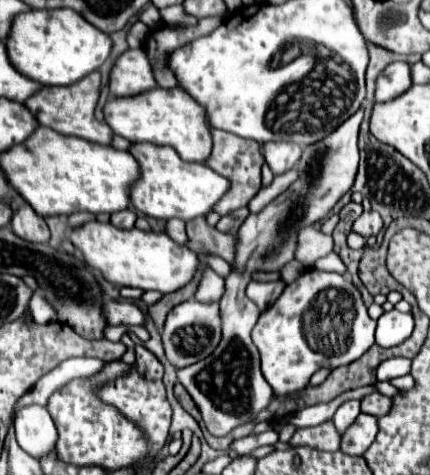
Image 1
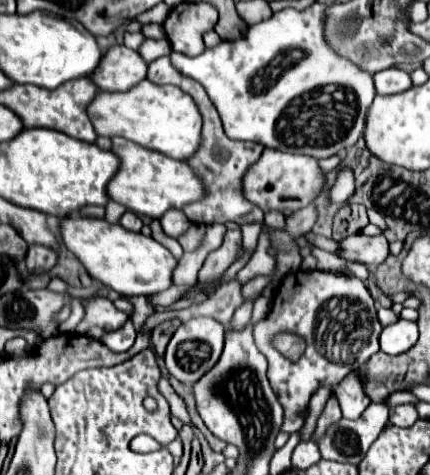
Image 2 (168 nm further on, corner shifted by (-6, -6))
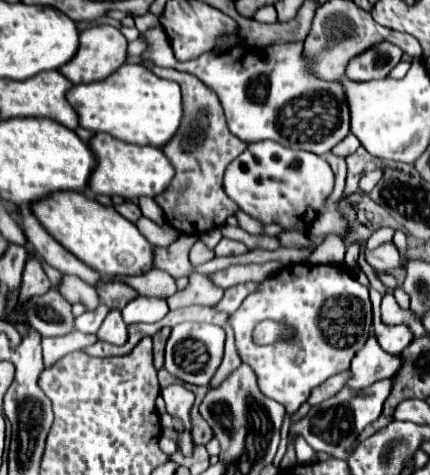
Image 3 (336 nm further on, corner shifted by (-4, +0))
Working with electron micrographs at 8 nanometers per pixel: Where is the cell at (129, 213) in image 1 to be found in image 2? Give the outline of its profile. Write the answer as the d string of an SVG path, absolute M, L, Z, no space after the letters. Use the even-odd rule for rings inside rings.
M125 211L125 215L121 217L121 225L123 225L125 229L129 229L129 231L141 231L143 221L141 221L141 219L139 219L135 213Z

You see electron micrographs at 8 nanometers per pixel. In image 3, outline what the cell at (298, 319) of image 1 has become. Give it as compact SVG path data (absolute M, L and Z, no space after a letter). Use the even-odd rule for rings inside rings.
M297 263L297 265L287 265L277 275L265 279L259 285L259 291L251 293L241 303L241 307L229 317L229 323L235 331L239 355L247 365L251 365L255 369L261 391L267 397L281 403L285 407L285 411L289 415L293 415L309 399L309 395L315 387L319 387L329 377L349 369L351 359L365 345L365 341L373 335L373 309L371 309L367 287L357 283L357 279L345 267ZM261 319L283 319L283 323L295 327L293 341L277 343L271 347L255 345L253 343L253 329Z

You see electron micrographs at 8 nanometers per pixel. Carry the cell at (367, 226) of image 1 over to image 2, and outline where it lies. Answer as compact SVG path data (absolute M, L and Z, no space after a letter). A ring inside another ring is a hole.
M361 233L351 235L347 239L341 239L337 245L337 257L345 261L357 261L369 267L377 267L389 257L389 243L383 233L377 237L367 237Z

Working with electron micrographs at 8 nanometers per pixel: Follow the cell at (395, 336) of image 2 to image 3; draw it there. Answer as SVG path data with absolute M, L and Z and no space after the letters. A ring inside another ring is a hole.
M373 289L369 290L369 295L373 309L373 327L379 345L391 355L401 353L401 349L405 349L413 341L413 331L407 325L387 325L387 323L383 323L380 315L382 295Z

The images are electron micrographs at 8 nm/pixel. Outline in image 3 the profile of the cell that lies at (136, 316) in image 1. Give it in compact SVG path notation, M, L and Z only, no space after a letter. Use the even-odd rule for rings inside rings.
M65 275L63 283L59 287L59 293L69 301L69 303L81 303L85 305L89 311L97 309L101 305L101 297L97 295L95 287L73 277L73 275Z

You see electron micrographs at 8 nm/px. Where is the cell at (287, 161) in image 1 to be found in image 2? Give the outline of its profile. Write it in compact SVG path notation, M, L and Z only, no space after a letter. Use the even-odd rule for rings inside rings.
M265 149L261 157L247 169L247 173L241 179L241 185L243 185L245 199L257 205L263 213L269 213L269 211L295 213L307 207L311 201L315 201L323 193L327 185L327 175L321 171L317 159L309 155Z

